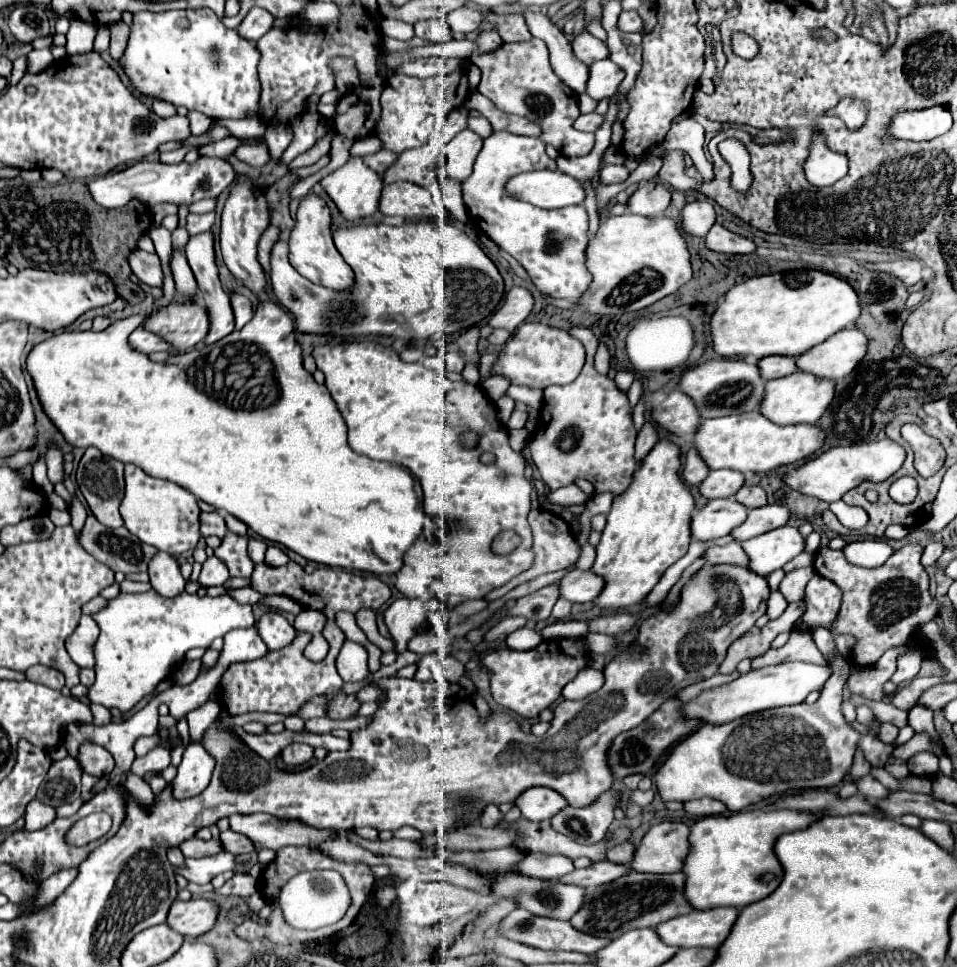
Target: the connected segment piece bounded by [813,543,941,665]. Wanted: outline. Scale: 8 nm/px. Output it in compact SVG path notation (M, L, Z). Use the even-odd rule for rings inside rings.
M909 543L895 551L881 567L865 569L849 563L843 551L833 551L829 547L821 547L817 551L813 561L815 571L837 583L843 591L839 619L835 619L831 633L849 633L857 637L857 647L853 651L857 663L877 663L887 649L905 645L913 637L913 629L939 615L941 603L929 593L929 575L921 565L921 555L923 547Z

